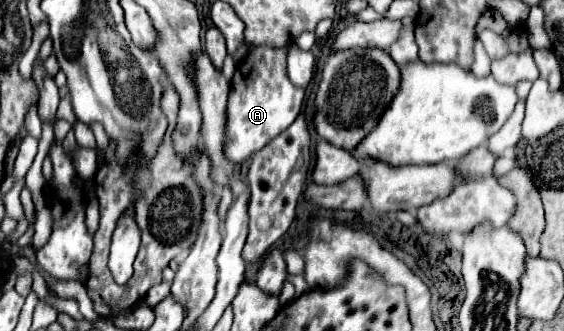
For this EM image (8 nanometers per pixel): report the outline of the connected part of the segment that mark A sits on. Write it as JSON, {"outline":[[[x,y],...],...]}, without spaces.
{"outline":[[[249,46],[247,58],[239,62],[233,80],[231,80],[231,90],[229,90],[229,100],[227,100],[227,144],[225,144],[225,158],[230,161],[230,165],[239,164],[253,156],[257,150],[267,146],[271,138],[279,136],[291,122],[297,118],[301,104],[303,104],[303,88],[297,88],[291,84],[287,76],[287,50],[285,48],[269,48],[269,46]]]}

